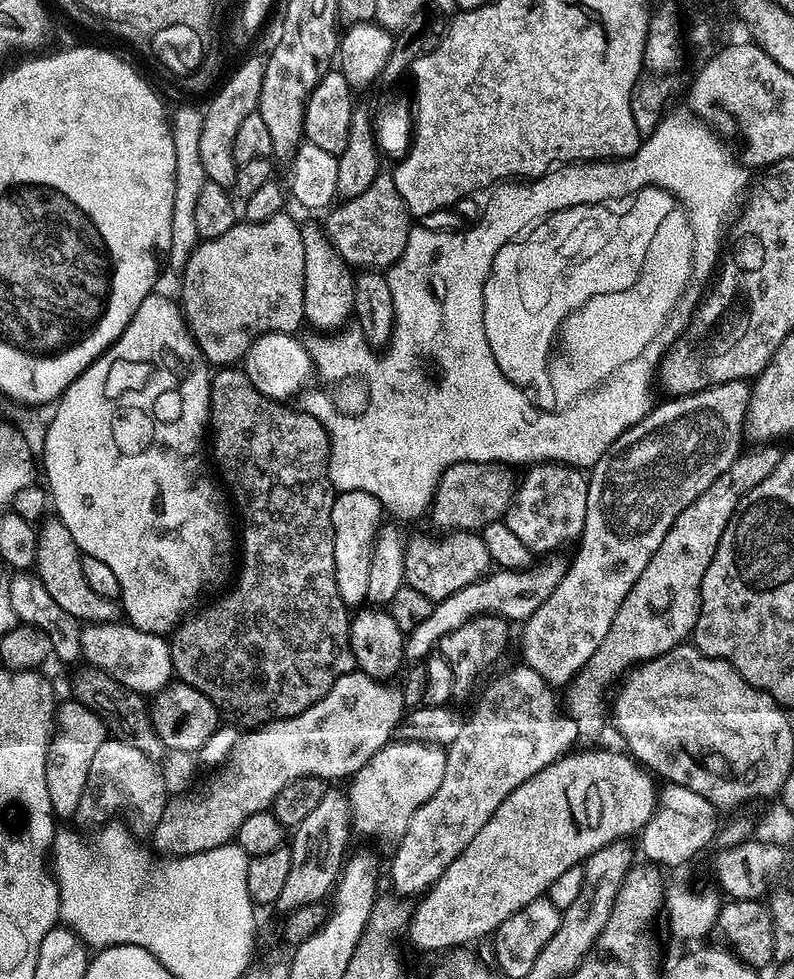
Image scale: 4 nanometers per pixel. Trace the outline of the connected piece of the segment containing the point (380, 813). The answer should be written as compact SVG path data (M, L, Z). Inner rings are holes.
M416 740L385 744L366 766L358 769L351 777L352 785L346 788L351 827L376 840L400 841L406 826L410 826L410 818L414 818L414 810L434 798L434 790L442 786L442 774L446 774L443 747L419 744Z

